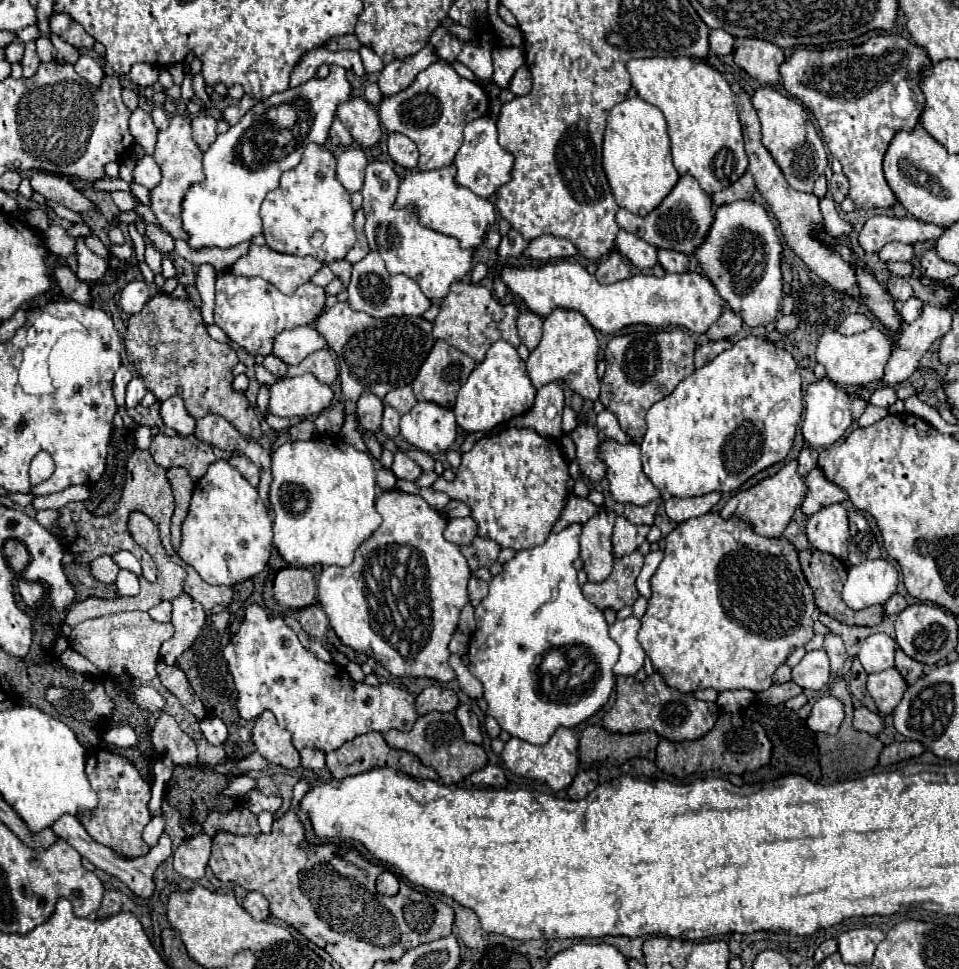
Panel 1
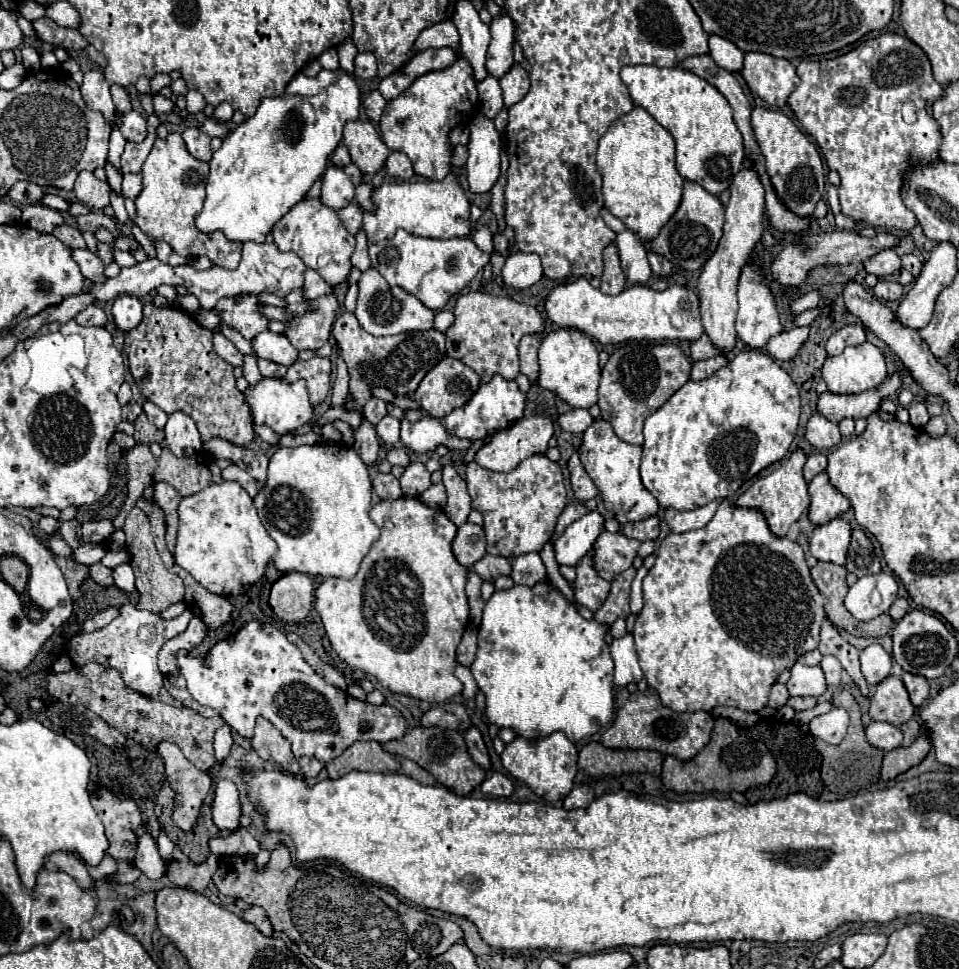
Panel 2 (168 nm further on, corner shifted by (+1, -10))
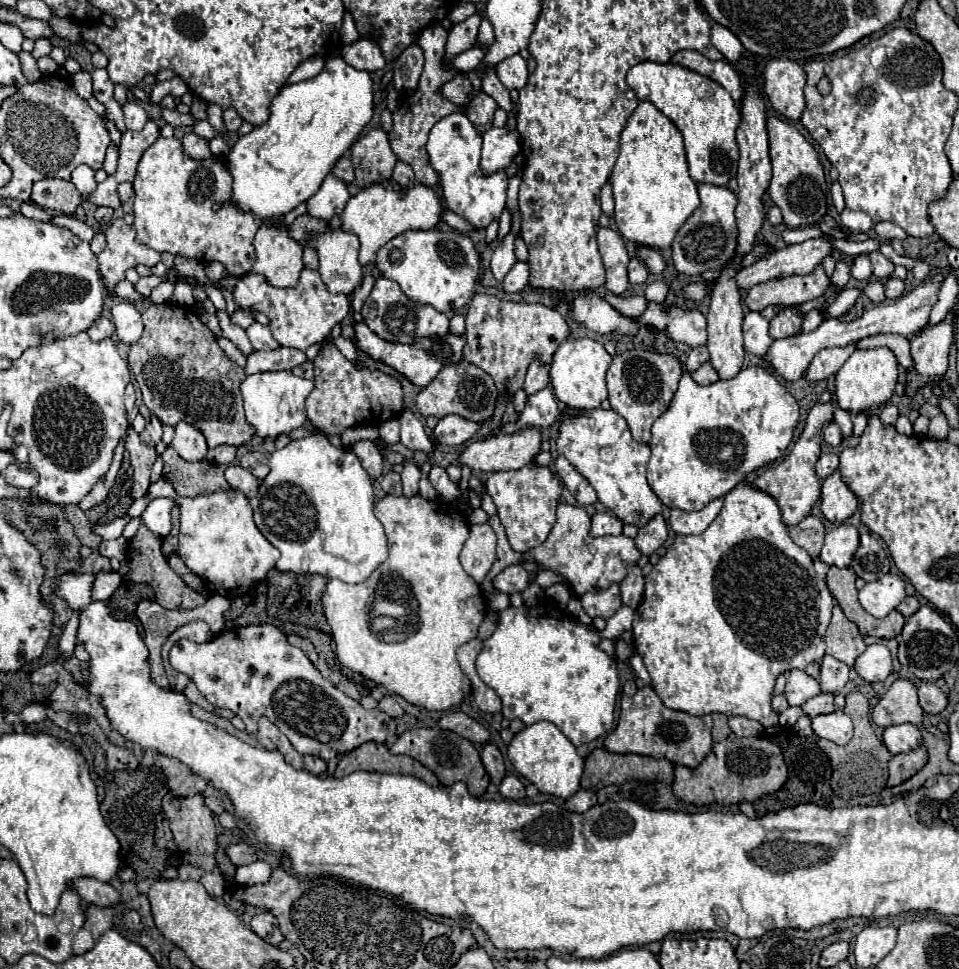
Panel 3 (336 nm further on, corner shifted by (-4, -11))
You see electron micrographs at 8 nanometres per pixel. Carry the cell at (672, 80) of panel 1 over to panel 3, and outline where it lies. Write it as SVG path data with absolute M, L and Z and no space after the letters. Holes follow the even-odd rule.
M645 61L629 69L627 85L641 101L653 103L681 131L685 139L689 175L695 183L725 187L729 179L735 177L739 161L735 131L741 123L741 113L735 107L731 95L723 87L719 87L719 83L675 63Z

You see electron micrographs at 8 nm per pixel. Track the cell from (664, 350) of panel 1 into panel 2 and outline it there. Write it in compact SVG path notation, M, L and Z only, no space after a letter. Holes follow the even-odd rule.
M624 344L602 368L598 406L602 418L612 424L614 432L630 444L642 444L642 424L656 412L678 388L690 380L690 358L676 344Z

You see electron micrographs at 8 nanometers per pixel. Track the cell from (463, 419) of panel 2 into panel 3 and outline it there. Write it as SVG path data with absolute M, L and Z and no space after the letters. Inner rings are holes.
M447 415L439 419L433 433L437 441L443 445L461 445L467 439L471 439L479 429L481 429L481 423L477 421L469 421L461 415Z

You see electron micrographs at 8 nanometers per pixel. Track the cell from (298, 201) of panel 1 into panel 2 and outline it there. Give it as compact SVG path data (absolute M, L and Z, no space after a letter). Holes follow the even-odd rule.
M320 198L298 202L272 230L274 242L282 252L296 252L308 268L314 268L330 286L342 284L350 270L350 256L354 252L354 236L340 224L334 210L324 206Z

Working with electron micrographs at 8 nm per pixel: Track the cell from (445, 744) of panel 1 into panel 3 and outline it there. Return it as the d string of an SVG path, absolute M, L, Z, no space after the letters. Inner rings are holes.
M409 729L405 731L389 749L393 755L409 755L413 759L417 759L419 763L423 763L427 769L431 769L435 773L435 777L443 783L443 785L453 785L455 781L463 781L467 783L467 789L473 797L481 797L489 785L489 775L483 769L481 757L477 747L455 735L453 731L443 731L443 729Z

